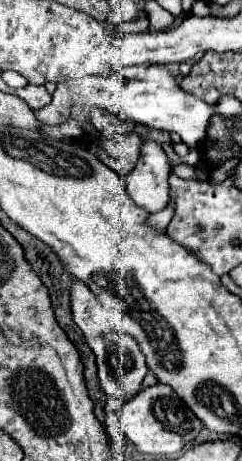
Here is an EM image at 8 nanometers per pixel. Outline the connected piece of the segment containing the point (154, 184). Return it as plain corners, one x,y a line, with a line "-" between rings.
147,140
141,148
137,168
125,178
127,194
143,210
147,210
149,214
157,214
169,202
169,174
171,166
163,148

